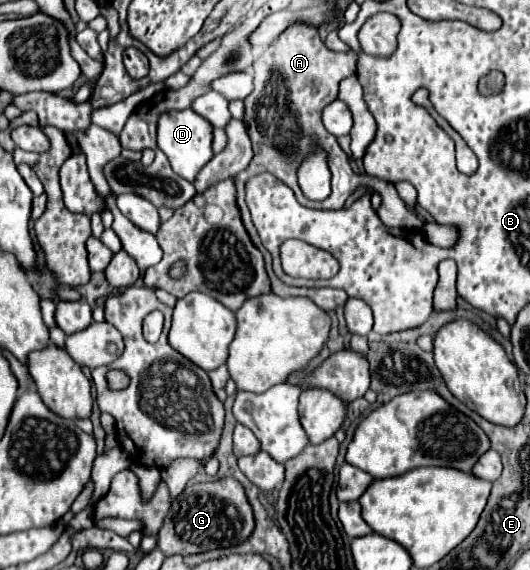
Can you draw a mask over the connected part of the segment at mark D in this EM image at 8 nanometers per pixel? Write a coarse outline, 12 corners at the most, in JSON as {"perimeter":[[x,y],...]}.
{"perimeter":[[192,109],[158,119],[158,149],[186,181],[212,159],[212,125]]}

